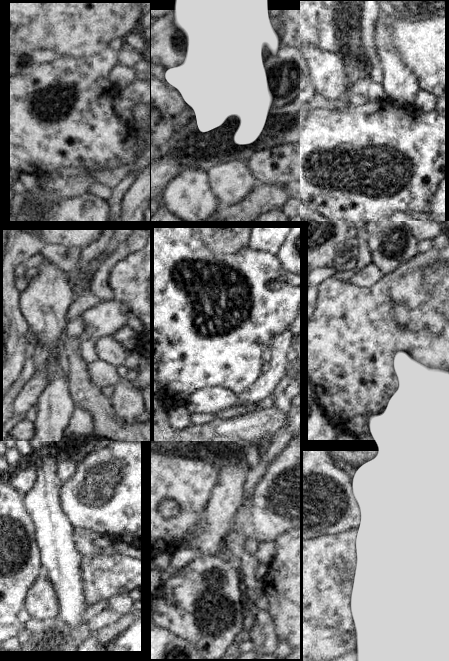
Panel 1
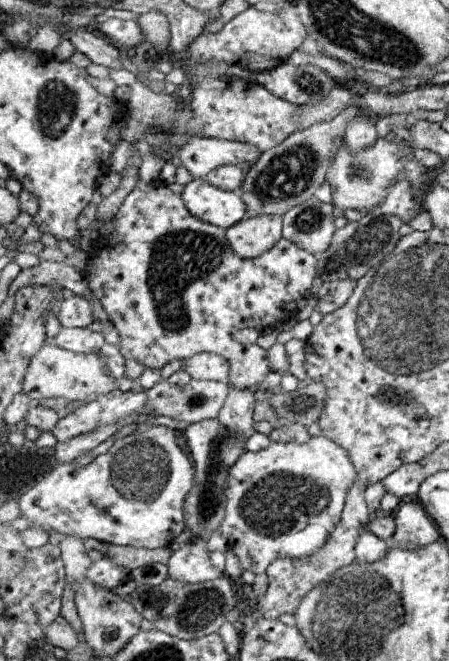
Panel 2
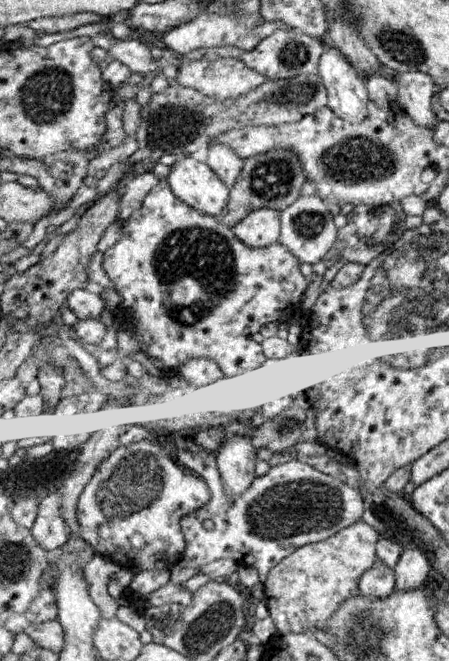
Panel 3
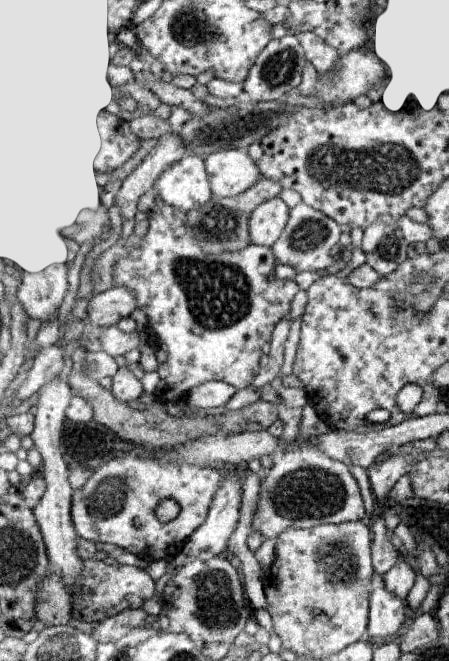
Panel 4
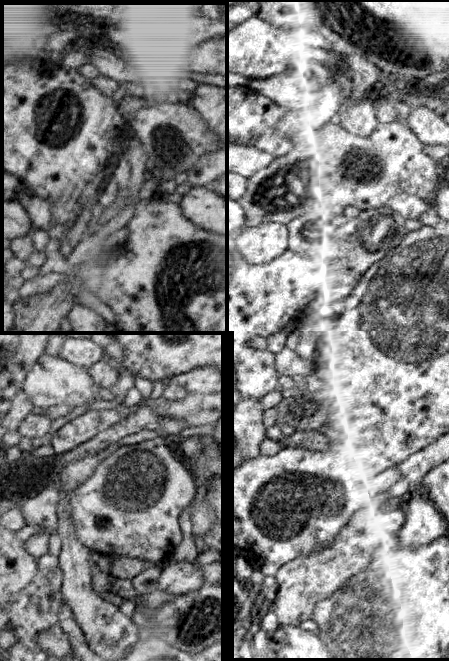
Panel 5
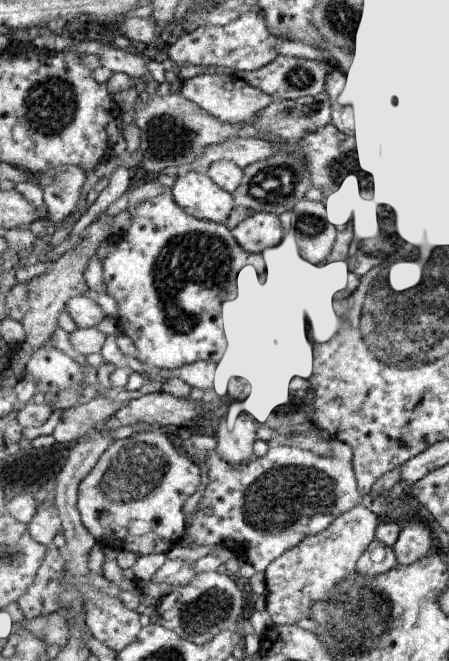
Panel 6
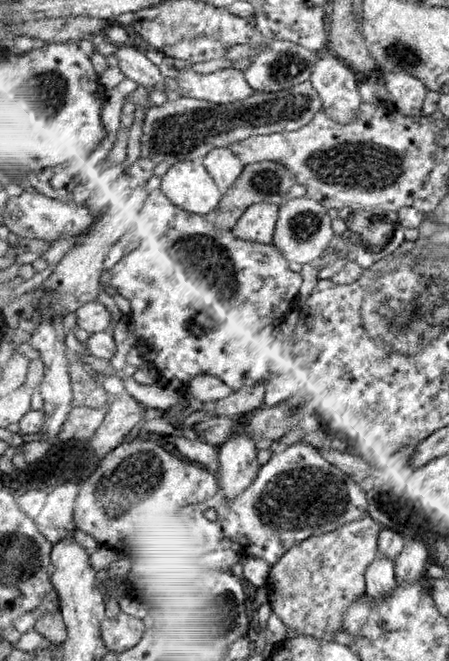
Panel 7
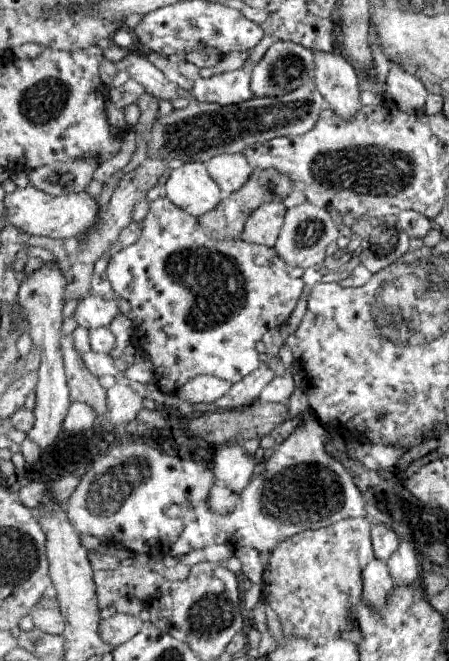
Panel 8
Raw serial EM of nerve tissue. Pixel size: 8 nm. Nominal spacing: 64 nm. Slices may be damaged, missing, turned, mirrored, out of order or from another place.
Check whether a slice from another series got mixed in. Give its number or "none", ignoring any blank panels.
none

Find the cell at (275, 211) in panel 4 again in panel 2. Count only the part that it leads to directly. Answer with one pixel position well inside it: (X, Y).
(251, 237)

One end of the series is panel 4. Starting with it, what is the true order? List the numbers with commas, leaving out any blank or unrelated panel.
4, 1, 8, 7, 3, 6, 5, 2

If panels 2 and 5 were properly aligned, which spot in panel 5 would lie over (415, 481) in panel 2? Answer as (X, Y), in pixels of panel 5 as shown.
(423, 471)

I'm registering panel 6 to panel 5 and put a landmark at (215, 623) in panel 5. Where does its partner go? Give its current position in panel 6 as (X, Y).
(217, 613)

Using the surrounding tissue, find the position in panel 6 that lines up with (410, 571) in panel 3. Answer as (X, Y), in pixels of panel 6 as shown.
(408, 552)

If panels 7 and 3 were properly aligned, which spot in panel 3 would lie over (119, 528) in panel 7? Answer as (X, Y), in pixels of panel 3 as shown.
(115, 537)

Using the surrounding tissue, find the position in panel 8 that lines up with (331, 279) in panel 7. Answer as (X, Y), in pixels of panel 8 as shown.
(336, 283)

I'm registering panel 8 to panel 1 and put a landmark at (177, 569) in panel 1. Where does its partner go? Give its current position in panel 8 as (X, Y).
(176, 571)

